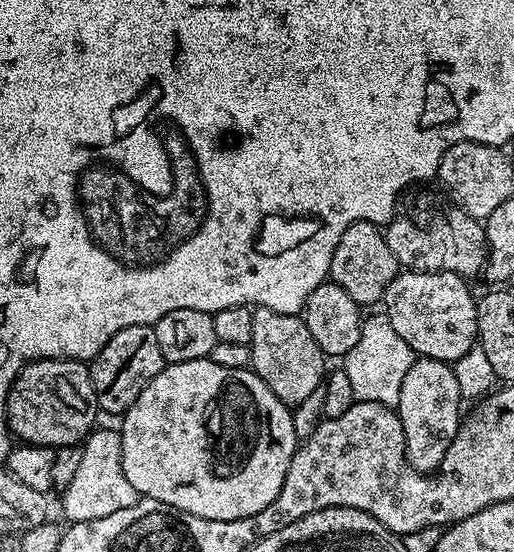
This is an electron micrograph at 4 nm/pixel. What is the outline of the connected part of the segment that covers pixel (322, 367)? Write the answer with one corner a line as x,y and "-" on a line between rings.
255,308
249,347
249,368
269,387
272,395
276,395
276,399
288,406
304,403
316,387
324,384
328,358
320,351
316,339
312,339
312,331
308,331
305,320
299,314
284,315
271,309

